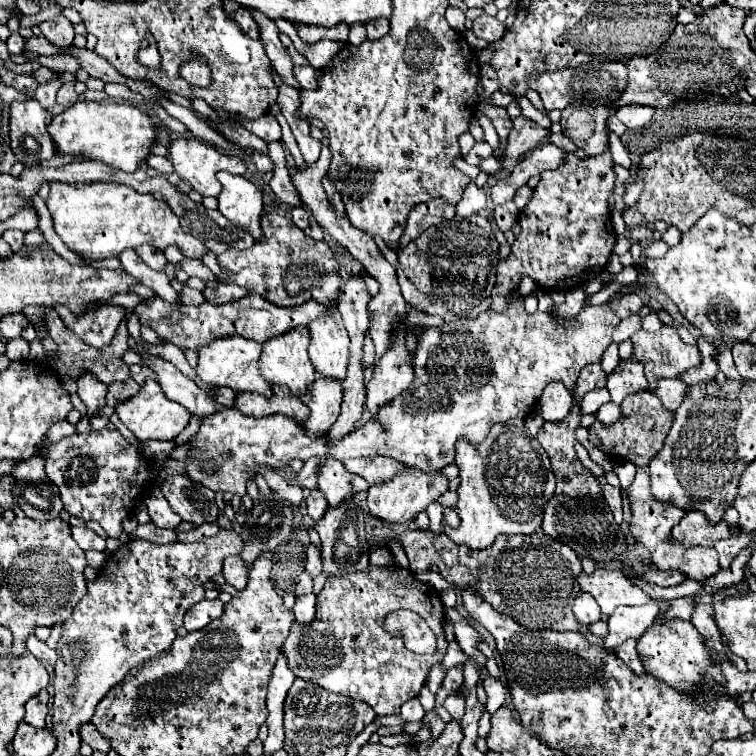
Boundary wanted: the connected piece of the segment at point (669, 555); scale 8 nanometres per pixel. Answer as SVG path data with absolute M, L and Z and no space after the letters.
M648 465L638 467L634 483L626 489L628 491L628 499L630 499L630 509L632 509L632 519L628 525L630 535L634 537L634 541L642 543L648 547L650 555L652 555L652 563L656 569L678 569L682 573L686 573L688 579L696 579L696 581L704 581L708 577L712 577L714 573L718 573L718 553L714 547L682 547L680 543L676 543L670 533L672 533L672 525L676 525L686 511L658 501L652 493L650 493L650 469Z

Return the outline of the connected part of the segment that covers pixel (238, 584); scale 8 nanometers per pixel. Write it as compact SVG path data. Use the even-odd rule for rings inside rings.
M230 555L224 559L224 569L222 569L226 581L234 585L238 591L248 585L248 565L240 555Z

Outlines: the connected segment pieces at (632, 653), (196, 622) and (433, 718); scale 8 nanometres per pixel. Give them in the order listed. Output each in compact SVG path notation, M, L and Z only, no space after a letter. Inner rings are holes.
M634 639L624 641L624 643L618 645L612 653L614 653L616 657L620 657L620 659L622 659L634 673L646 673L646 671L642 669L640 657L638 657L638 653L636 653L636 643L634 643Z
M204 599L196 605L192 605L192 609L188 609L188 613L184 615L184 627L188 631L202 629L208 623L212 623L214 619L222 617L222 613L224 613L224 603L220 599L214 599L214 601Z
M430 711L430 713L426 713L424 715L424 719L422 719L422 727L428 727L430 729L430 735L432 735L432 739L438 738L438 735L444 731L444 719L435 713L435 711Z

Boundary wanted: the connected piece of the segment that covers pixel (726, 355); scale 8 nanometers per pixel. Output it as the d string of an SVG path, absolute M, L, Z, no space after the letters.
M718 347L718 364L720 371L722 371L728 379L732 379L732 381L742 381L742 383L744 383L742 375L736 371L736 365L734 365L734 359L732 359L730 349Z

